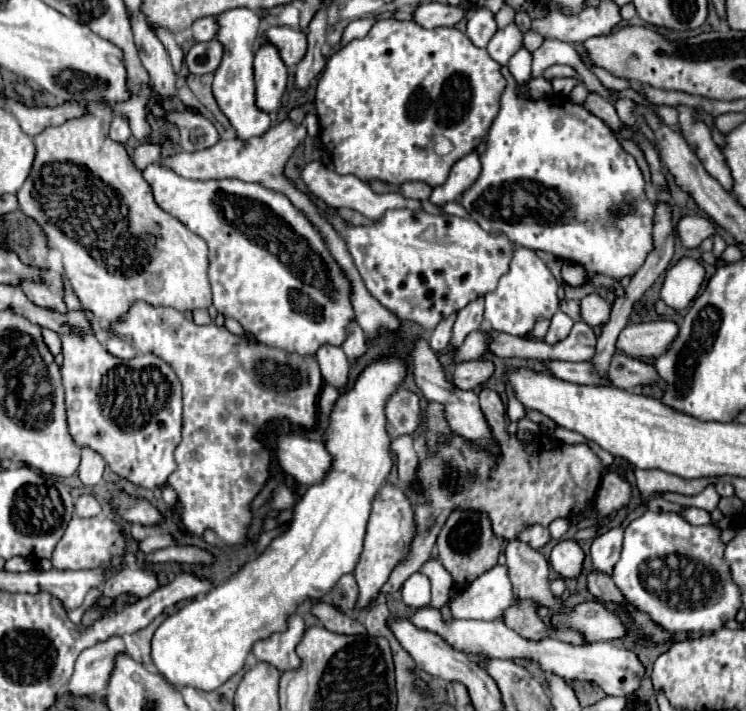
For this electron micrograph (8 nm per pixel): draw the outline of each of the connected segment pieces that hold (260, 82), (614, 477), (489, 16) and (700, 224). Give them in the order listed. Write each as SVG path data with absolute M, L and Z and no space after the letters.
M264 44L254 52L254 80L256 80L256 106L266 112L278 112L288 84L288 70L278 60L278 50Z
M606 472L594 498L594 510L598 512L598 516L606 518L612 510L616 512L624 508L630 502L630 498L632 498L630 482L616 472Z
M478 8L474 16L468 20L466 36L472 40L474 46L484 48L490 42L490 38L496 34L496 30L498 28L496 28L494 14L488 8Z
M684 216L678 226L678 236L686 248L698 248L704 238L716 234L716 226L706 216Z

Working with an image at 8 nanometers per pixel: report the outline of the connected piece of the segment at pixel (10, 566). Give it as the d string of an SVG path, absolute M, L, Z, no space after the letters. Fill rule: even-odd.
M14 556L14 558L10 558L10 562L6 562L8 572L28 572L32 568L34 568L34 564L22 556Z

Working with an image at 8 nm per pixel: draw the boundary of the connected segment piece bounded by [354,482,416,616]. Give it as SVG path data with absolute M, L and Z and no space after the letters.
M386 482L380 488L380 492L372 504L372 514L370 514L368 530L366 530L366 538L364 538L364 550L362 550L360 562L356 564L356 570L354 570L354 578L360 588L360 598L354 608L354 616L358 616L360 612L366 610L366 606L378 596L378 592L384 586L384 582L388 580L390 572L400 562L406 560L414 536L416 536L416 522L414 522L414 508L412 508L410 498L406 496L406 492L402 488Z

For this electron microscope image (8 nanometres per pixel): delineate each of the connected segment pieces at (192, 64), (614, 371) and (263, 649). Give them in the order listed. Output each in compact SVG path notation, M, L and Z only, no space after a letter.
M218 40L194 44L184 58L188 72L196 74L196 76L214 72L218 68L220 60L222 60L222 44L218 44Z
M616 354L610 362L610 382L616 388L632 390L636 386L648 386L648 384L660 384L660 376L652 364L646 364L638 358Z
M300 614L290 616L288 630L282 634L274 634L268 640L256 642L252 648L252 654L258 662L268 662L280 672L296 670L300 666L300 658L296 654L296 646L304 634L304 620Z

